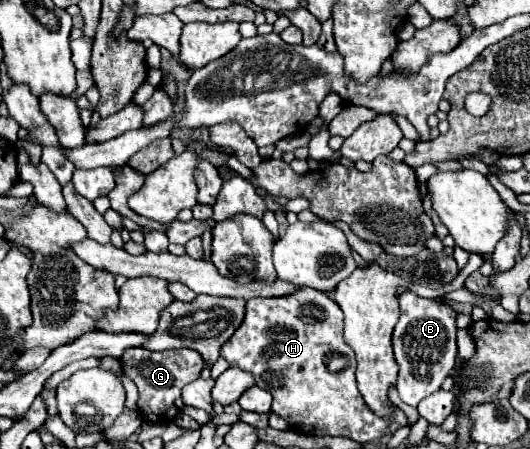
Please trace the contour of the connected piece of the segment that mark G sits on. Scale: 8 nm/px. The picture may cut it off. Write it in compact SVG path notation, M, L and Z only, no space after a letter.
M130 348L120 358L122 372L134 380L138 386L140 398L138 398L138 412L146 422L152 424L168 424L178 414L178 408L174 406L174 400L180 398L180 390L184 384L194 382L204 366L204 360L194 350L162 350L152 352L146 348Z

